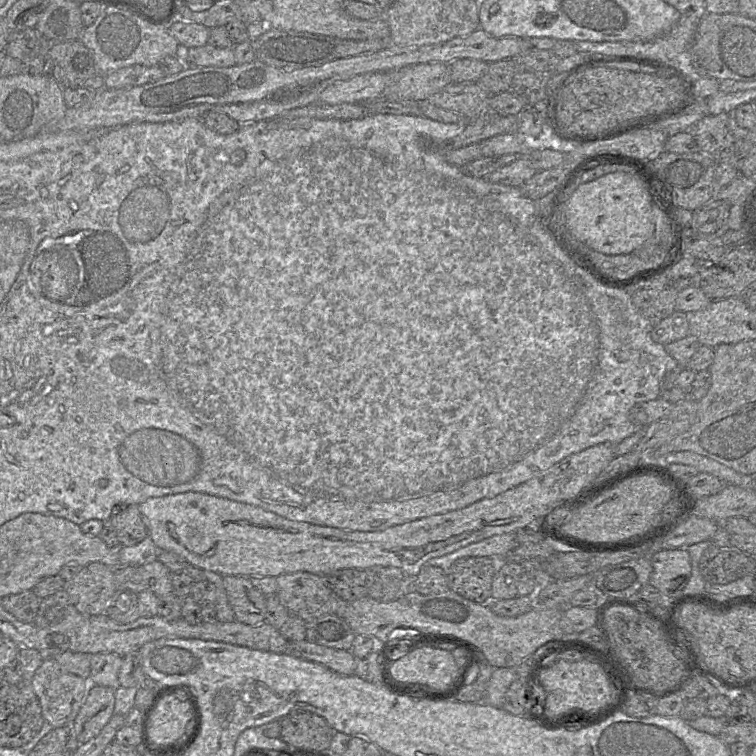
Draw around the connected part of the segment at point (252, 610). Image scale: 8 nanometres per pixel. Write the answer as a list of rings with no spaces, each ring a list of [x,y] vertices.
[[[223,576],[222,585],[235,621],[246,625],[266,622],[266,597],[254,587],[250,578]]]

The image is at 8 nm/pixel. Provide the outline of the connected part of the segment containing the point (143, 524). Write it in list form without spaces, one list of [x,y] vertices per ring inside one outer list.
[[[139,505],[125,507],[120,514],[111,517],[106,523],[114,528],[122,548],[136,546],[149,535],[147,522]]]

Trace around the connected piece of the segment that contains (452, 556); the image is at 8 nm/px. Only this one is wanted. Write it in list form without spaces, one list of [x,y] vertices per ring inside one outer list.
[[[516,533],[495,535],[444,556],[433,558],[426,565],[440,567],[445,571],[456,560],[465,557],[491,557],[497,560],[506,560],[508,554],[517,546]]]

